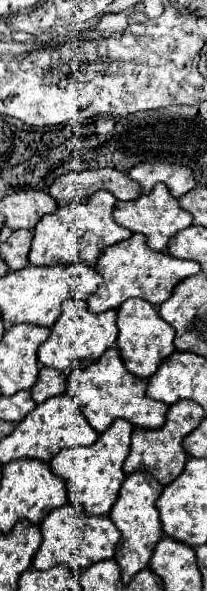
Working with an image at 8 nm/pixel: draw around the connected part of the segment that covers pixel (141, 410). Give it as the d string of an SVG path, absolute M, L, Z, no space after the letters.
M110 348L108 352L104 352L104 356L100 356L98 362L90 364L86 368L72 370L68 376L66 392L78 404L78 408L86 416L88 424L98 434L102 434L118 418L128 420L136 428L160 428L160 424L164 424L164 412L168 410L168 406L164 406L156 400L150 400L146 396L146 386L148 386L148 380L136 378L124 368L118 348Z

